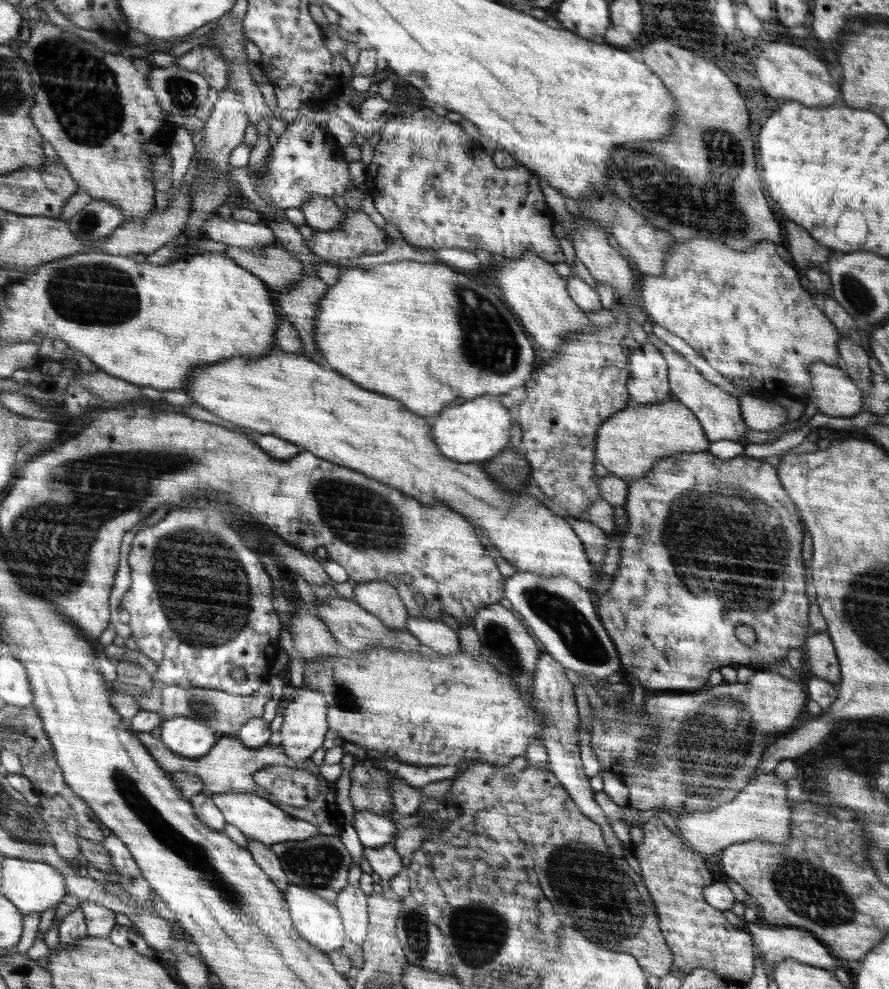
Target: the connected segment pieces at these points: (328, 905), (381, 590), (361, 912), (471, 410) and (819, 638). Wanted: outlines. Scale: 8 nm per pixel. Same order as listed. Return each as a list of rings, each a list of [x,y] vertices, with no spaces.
[[[289,884],[285,890],[291,920],[300,936],[324,953],[338,951],[344,944],[344,930],[334,903]]]
[[[386,580],[357,584],[354,601],[374,613],[388,628],[406,630],[410,613],[397,588]]]
[[[348,884],[337,894],[335,903],[343,915],[348,940],[362,946],[368,934],[369,923],[366,894],[360,887]]]
[[[493,395],[476,396],[462,403],[462,406],[446,408],[434,422],[432,432],[436,444],[446,458],[458,460],[459,463],[483,463],[495,459],[508,446],[510,440],[511,416],[500,399]]]
[[[827,632],[808,637],[804,646],[804,659],[810,664],[811,672],[817,678],[837,684],[841,678],[840,666],[834,645]]]

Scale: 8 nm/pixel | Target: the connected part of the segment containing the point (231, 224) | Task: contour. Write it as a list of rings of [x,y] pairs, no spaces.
[[[218,213],[205,220],[204,235],[227,246],[244,249],[278,244],[271,228],[263,222],[252,224],[232,217],[225,220]]]

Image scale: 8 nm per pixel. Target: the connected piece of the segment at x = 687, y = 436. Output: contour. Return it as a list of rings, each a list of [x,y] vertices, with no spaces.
[[[674,399],[660,404],[638,404],[623,408],[599,426],[595,441],[595,460],[612,475],[627,480],[648,475],[660,459],[677,452],[706,452],[711,443],[697,416],[684,403]]]

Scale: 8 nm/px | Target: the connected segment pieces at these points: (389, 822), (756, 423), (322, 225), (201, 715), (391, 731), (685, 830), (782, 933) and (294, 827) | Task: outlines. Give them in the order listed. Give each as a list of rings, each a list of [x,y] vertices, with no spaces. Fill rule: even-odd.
[[[355,810],[352,826],[366,848],[380,848],[391,842],[397,833],[393,819],[364,810]]]
[[[744,393],[737,399],[739,400],[739,411],[749,428],[772,431],[780,428],[788,420],[788,412],[784,407],[764,398]]]
[[[314,196],[300,208],[308,226],[318,231],[334,231],[340,228],[347,219],[344,211],[328,197]]]
[[[117,681],[112,684],[114,690],[122,694],[128,694],[136,702],[139,702],[141,710],[156,712],[164,721],[178,716],[187,717],[202,722],[212,732],[216,732],[221,736],[237,735],[240,728],[248,723],[248,720],[262,717],[264,704],[270,700],[270,692],[272,692],[267,682],[262,685],[259,691],[249,696],[233,696],[231,693],[212,689],[185,690],[177,685],[166,688],[153,688],[150,692],[144,692],[138,686],[118,683]]]
[[[384,647],[370,653],[354,654],[354,657],[341,651],[334,657],[318,657],[310,663],[306,661],[303,680],[303,689],[310,688],[323,694],[328,707],[328,725],[340,733],[346,742],[377,750],[411,765],[458,766],[460,760],[480,758],[495,767],[503,767],[512,756],[522,754],[532,738],[540,738],[540,734],[547,730],[542,730],[542,718],[534,712],[534,706],[530,702],[526,702],[526,706],[522,704],[522,696],[510,680],[498,676],[486,660],[472,660],[464,650],[456,656],[438,658],[402,654]]]
[[[759,774],[728,804],[708,812],[675,814],[682,838],[691,846],[710,857],[726,847],[748,840],[766,840],[782,844],[791,836],[791,802],[787,800],[787,784],[775,774]]]
[[[749,923],[745,927],[762,956],[771,953],[777,957],[778,962],[794,959],[827,971],[835,970],[841,965],[836,956],[806,930],[796,927],[770,928],[755,923]]]
[[[214,793],[211,800],[223,812],[228,824],[237,826],[246,838],[259,840],[266,846],[287,841],[303,841],[320,834],[310,821],[297,819],[284,812],[275,802],[254,793]]]

